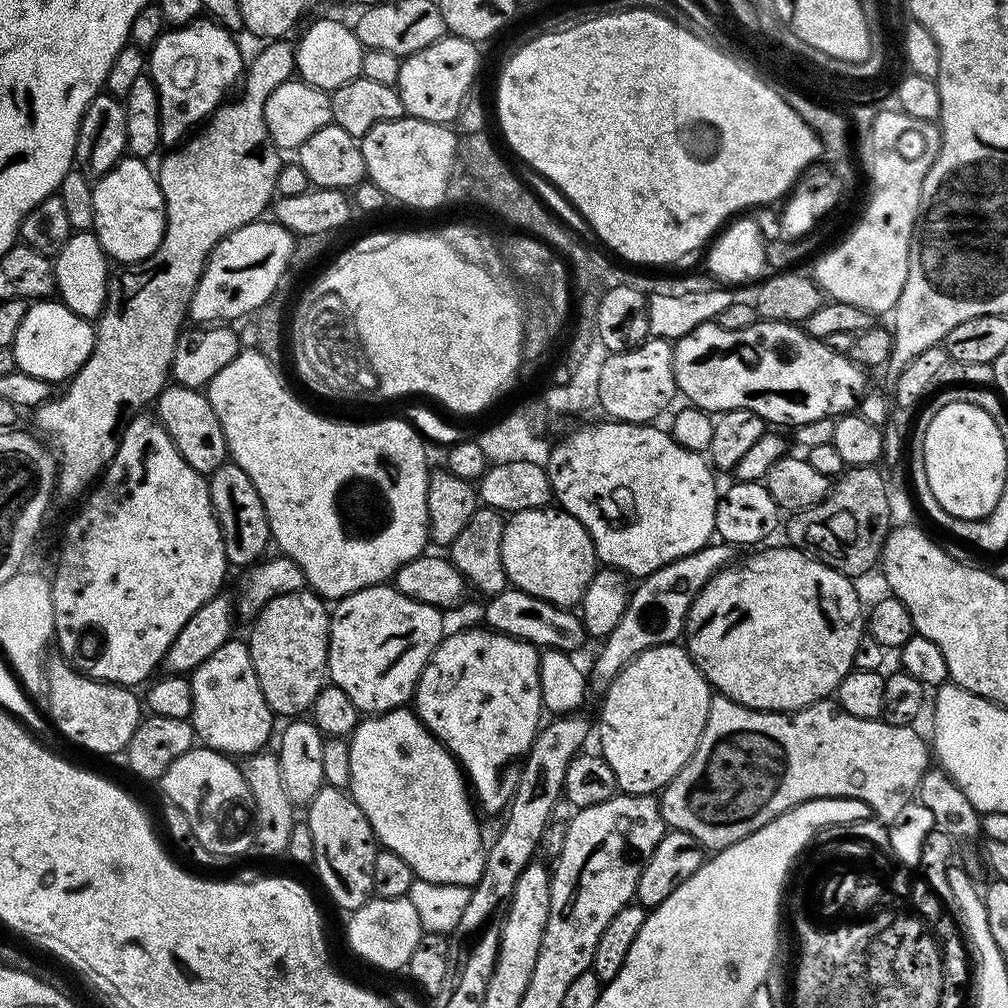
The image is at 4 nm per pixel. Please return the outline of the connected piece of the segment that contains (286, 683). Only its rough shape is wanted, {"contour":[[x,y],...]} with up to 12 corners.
{"contour":[[276,596],[246,636],[262,698],[300,718],[328,680],[330,608]]}

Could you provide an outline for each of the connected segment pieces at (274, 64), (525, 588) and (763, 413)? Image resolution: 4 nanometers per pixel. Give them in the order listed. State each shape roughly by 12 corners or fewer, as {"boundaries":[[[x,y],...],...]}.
{"boundaries":[[[265,43],[163,153],[164,237],[109,283],[96,345],[36,408],[56,492],[89,491],[169,383],[208,255],[261,219],[281,149]],[[556,506],[511,513],[511,587],[569,610],[598,561]],[[703,324],[679,395],[769,425],[851,413],[865,369],[800,324]]]}

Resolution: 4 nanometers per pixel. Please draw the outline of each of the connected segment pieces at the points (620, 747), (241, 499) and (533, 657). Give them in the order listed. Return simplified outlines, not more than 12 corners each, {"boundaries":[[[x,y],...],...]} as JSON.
{"boundaries":[[[679,643],[638,654],[602,696],[616,787],[659,793],[713,695]],[[226,462],[207,482],[229,565],[272,539],[250,474]],[[464,628],[414,711],[503,813],[542,727],[540,652]]]}

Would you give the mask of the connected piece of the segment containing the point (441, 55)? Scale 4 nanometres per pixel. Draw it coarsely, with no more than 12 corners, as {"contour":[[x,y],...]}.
{"contour":[[445,34],[403,57],[405,113],[459,121],[479,47]]}

